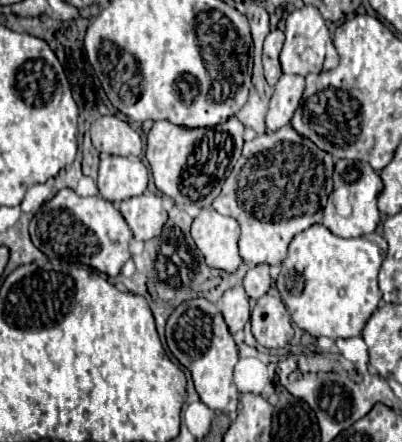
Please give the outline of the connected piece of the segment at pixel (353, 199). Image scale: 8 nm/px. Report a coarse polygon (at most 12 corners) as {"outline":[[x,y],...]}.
{"outline":[[340,159],[334,187],[350,191],[352,213],[342,217],[330,201],[322,225],[338,237],[376,229],[382,181],[366,161]]}

